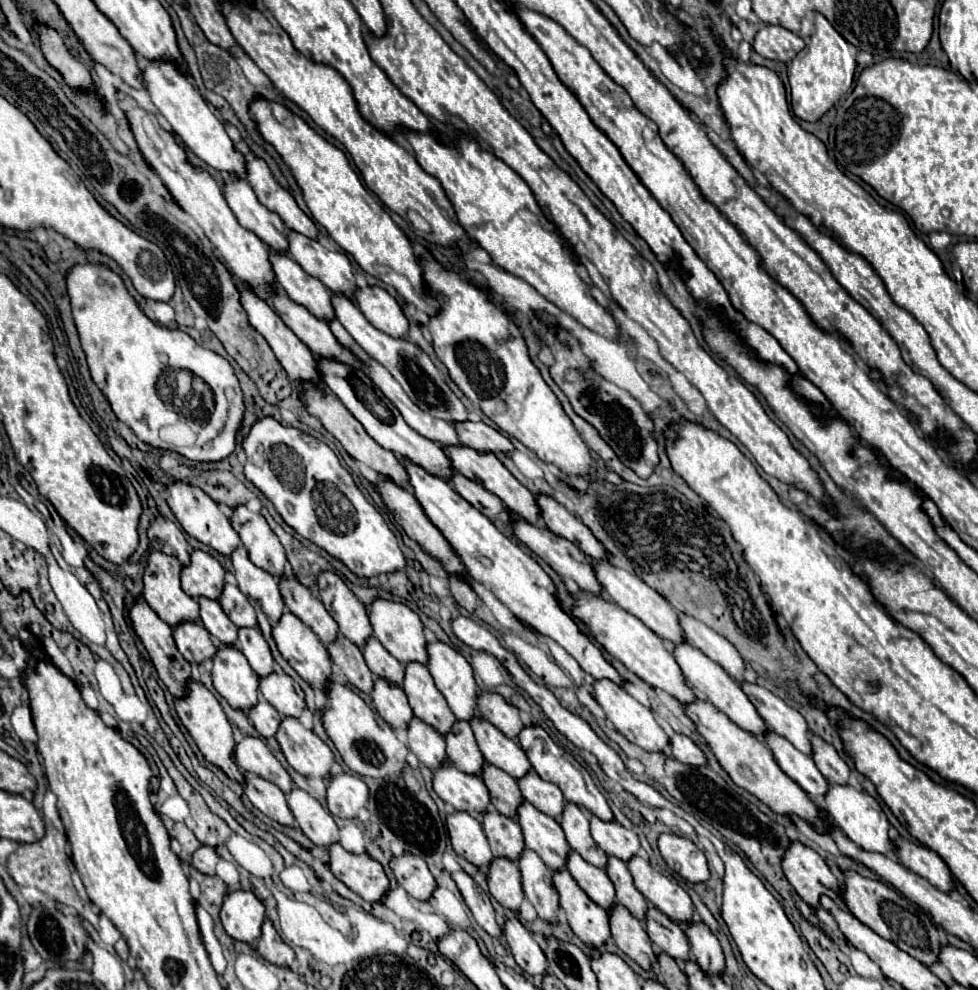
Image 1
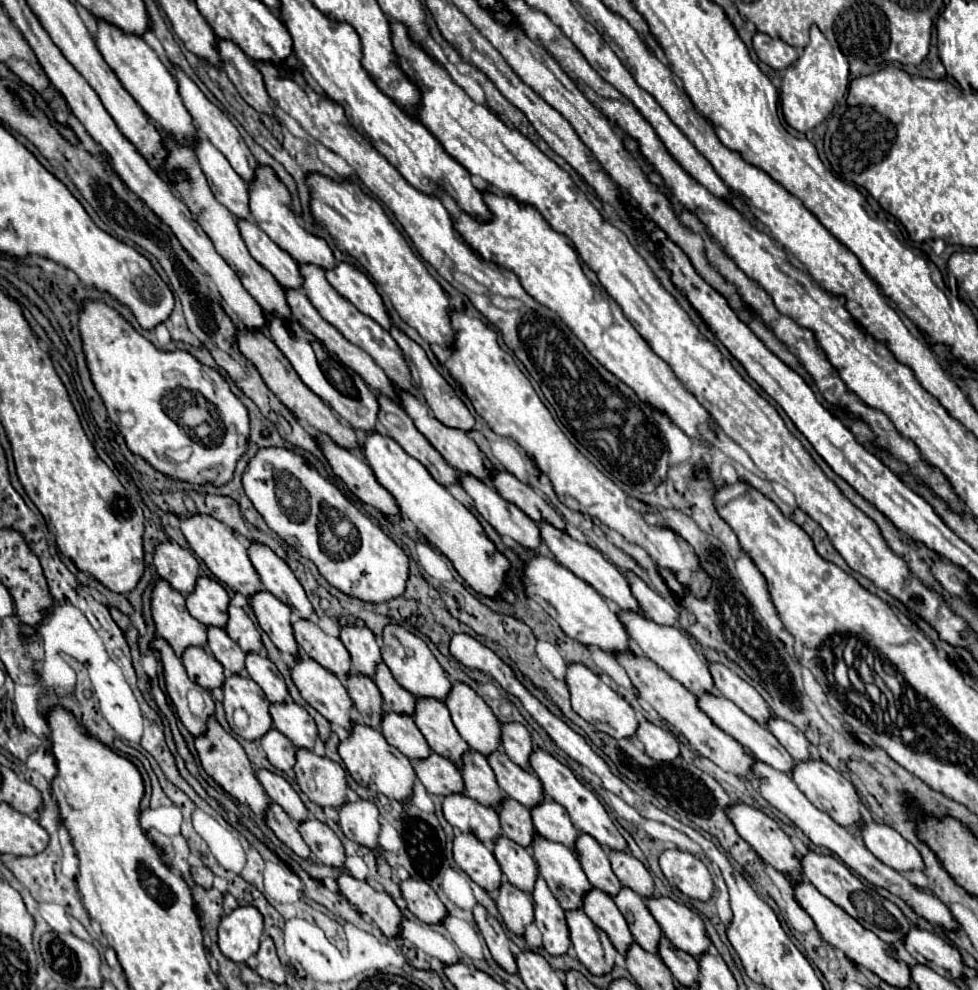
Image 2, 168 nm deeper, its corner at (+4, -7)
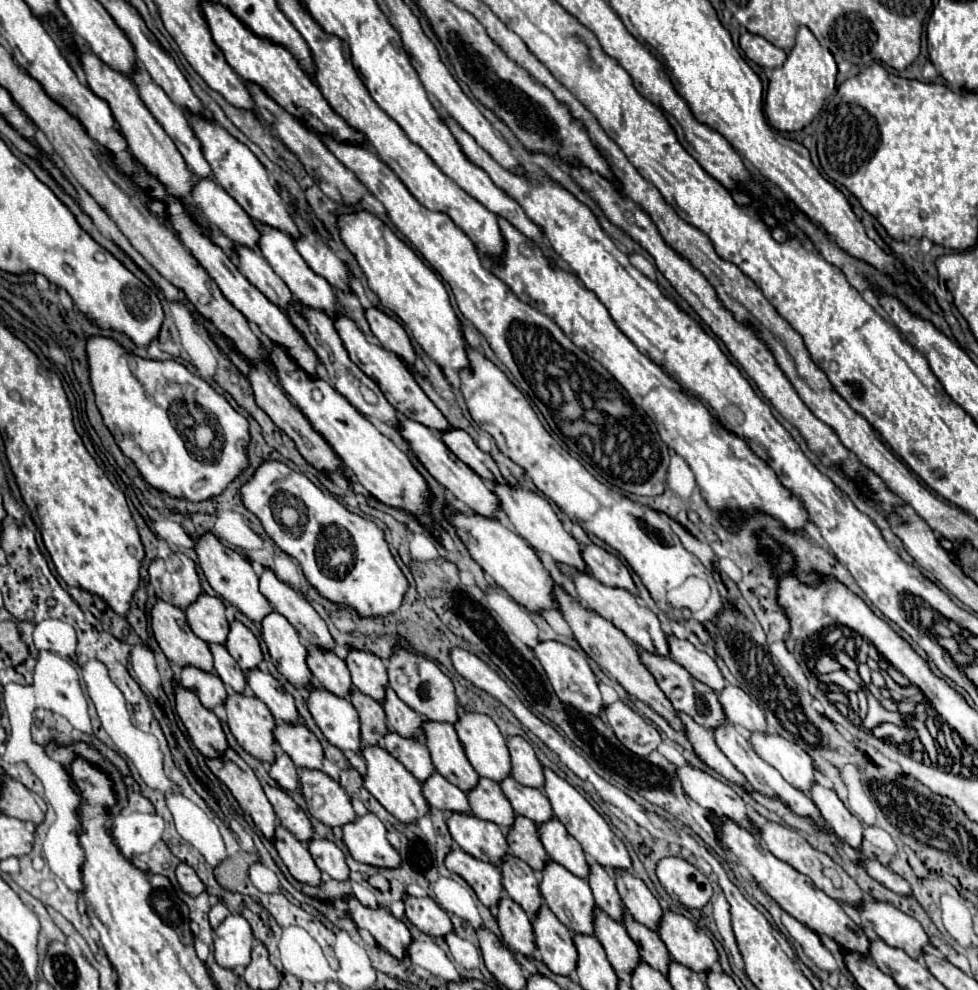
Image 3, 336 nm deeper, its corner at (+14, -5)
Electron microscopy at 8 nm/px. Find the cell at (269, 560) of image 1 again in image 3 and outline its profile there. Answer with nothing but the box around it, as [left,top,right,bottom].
[260,568,332,650]

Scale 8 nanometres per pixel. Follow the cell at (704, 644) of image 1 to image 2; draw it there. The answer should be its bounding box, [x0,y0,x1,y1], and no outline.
[622,570,680,628]

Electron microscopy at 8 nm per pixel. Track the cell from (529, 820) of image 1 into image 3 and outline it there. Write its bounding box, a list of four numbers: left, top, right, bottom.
[540,860,594,934]

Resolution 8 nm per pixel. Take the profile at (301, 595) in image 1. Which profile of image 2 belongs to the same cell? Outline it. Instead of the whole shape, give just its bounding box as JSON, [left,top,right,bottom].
[294,620,350,680]

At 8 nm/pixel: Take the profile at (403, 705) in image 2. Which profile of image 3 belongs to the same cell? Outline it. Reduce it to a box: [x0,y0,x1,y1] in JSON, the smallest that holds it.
[384,686,422,738]

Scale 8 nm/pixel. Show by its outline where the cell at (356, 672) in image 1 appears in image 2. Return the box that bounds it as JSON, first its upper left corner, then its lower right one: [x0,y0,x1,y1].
[346,674,382,730]

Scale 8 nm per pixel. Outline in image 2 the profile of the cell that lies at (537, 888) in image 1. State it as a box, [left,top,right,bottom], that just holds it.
[532,878,570,956]

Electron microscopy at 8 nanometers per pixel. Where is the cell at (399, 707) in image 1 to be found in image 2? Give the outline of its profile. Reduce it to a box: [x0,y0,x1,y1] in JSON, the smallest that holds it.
[382,714,432,760]

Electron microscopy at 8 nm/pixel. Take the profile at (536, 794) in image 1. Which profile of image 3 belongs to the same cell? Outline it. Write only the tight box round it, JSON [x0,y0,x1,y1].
[538,816,588,878]

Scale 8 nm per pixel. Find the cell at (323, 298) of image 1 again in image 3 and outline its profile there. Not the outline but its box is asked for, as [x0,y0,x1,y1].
[192,180,258,252]

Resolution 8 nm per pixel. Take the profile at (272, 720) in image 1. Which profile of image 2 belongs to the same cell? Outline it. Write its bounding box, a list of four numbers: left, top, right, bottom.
[262,730,296,772]

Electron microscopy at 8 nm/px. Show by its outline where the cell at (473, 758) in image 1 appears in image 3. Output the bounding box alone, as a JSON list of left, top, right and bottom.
[466,778,514,828]

